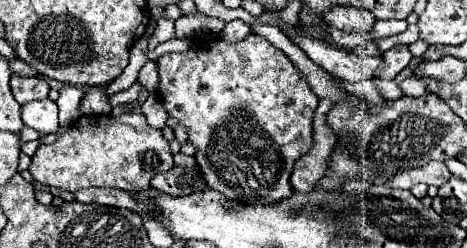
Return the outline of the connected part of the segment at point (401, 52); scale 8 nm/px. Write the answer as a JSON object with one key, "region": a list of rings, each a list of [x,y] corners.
{"region":[[[394,46],[392,50],[384,52],[382,60],[384,60],[382,70],[380,70],[380,74],[376,74],[376,78],[394,80],[398,76],[398,72],[412,60],[412,54],[410,54],[408,46]]]}

